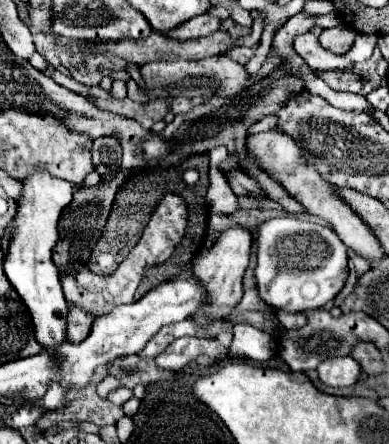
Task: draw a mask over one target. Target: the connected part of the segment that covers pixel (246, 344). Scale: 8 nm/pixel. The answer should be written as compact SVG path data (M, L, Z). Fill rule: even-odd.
M239 323L234 326L230 346L232 358L250 358L256 362L264 362L275 356L276 349L277 342L270 334L248 323Z

